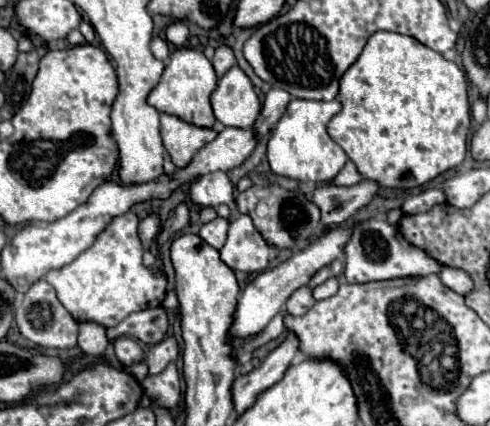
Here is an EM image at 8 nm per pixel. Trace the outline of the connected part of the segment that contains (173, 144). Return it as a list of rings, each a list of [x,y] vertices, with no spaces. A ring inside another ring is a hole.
[[[168,113],[160,115],[160,127],[164,147],[172,155],[176,167],[186,167],[186,163],[190,163],[190,159],[218,135],[216,129],[196,127]]]

